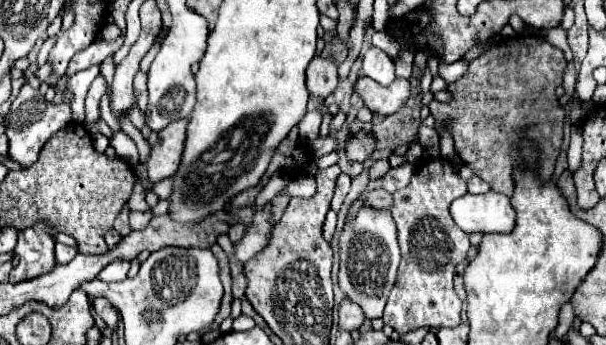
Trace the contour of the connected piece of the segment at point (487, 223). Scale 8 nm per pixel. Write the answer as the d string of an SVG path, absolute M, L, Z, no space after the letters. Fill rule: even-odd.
M491 190L487 194L465 194L453 200L449 208L455 224L465 232L507 234L515 228L515 208L507 196Z

